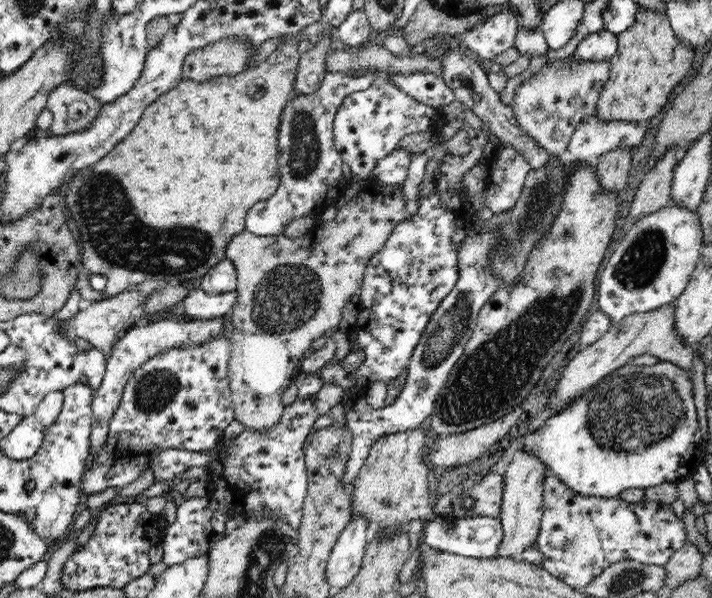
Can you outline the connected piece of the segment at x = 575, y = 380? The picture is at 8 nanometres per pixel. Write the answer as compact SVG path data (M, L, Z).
M674 304L657 308L655 311L625 316L620 323L612 324L598 342L574 356L550 392L547 401L548 408L544 408L545 418L552 418L552 416L564 412L566 408L570 408L574 404L576 399L581 399L589 388L600 384L606 376L624 368L630 360L644 355L658 357L661 362L674 364L689 374L689 380L692 380L694 349L687 348L674 331Z

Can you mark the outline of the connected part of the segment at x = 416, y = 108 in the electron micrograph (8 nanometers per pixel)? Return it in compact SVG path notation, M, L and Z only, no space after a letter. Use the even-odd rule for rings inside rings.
M388 74L378 77L370 88L346 96L334 116L333 142L343 161L349 166L351 185L368 180L374 166L398 148L398 143L406 134L428 130L433 125L442 127L445 121L435 109L394 87L388 81Z

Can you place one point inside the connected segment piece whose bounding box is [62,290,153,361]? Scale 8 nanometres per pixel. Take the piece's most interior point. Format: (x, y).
(100, 324)

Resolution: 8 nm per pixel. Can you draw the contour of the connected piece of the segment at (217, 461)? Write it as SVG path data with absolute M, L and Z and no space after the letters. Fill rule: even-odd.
M310 396L296 399L286 407L281 420L272 428L245 428L234 437L222 437L210 450L160 451L151 462L156 482L172 480L190 466L202 466L208 475L208 497L226 508L228 518L237 518L241 523L250 519L276 519L288 523L297 532L303 519L303 504L309 488L304 447L318 418Z

